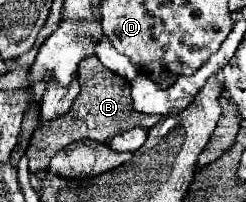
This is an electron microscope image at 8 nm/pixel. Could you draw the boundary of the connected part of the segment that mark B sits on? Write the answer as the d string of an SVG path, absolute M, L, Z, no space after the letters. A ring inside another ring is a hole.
M99 58L83 60L79 64L77 78L79 78L79 84L81 84L81 94L73 102L71 110L65 116L61 116L57 120L51 120L49 124L45 124L43 128L33 132L31 146L27 148L29 172L47 170L51 156L55 152L63 150L67 144L71 144L75 140L89 138L89 140L97 140L97 142L105 142L107 144L117 134L123 134L123 132L133 130L137 126L143 128L143 130L149 130L161 120L161 116L147 116L147 114L137 112L133 108L133 102L131 102L131 86L129 86L129 82L125 78L121 78L119 74L107 70L99 62Z

